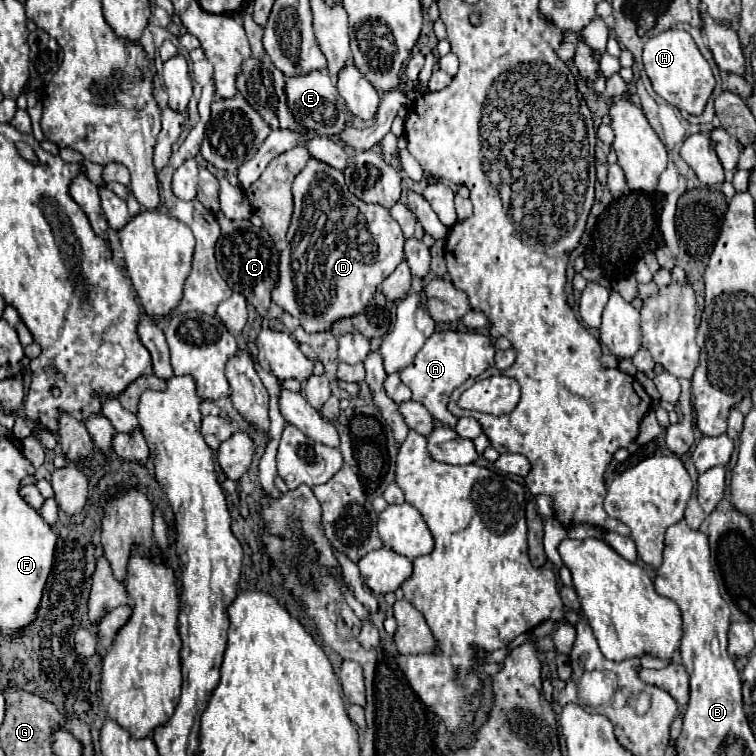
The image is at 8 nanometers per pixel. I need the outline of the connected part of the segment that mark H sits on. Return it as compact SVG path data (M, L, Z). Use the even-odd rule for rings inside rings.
M670 28L666 32L660 32L658 36L650 38L644 46L644 70L648 78L652 80L654 92L676 106L682 112L688 114L702 114L704 106L716 86L714 74L710 70L710 64L700 54L696 42L686 30Z

